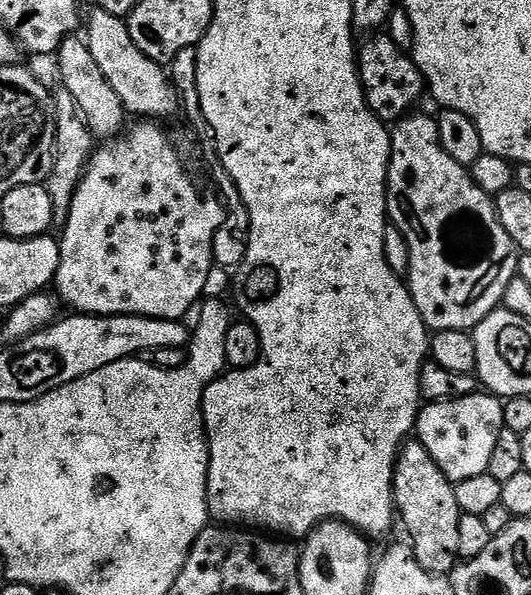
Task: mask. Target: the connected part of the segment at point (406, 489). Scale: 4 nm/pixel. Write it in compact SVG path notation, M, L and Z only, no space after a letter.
M419 444L404 447L393 479L394 491L400 492L396 495L395 506L399 511L400 521L401 518L405 521L406 532L413 537L413 557L425 571L438 576L452 575L461 552L459 524L463 515L457 509L453 487L454 483L449 481L438 466L433 465L431 456L423 447Z

